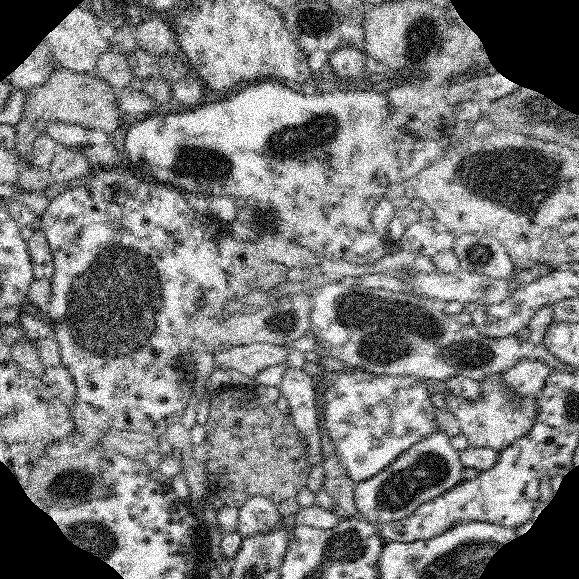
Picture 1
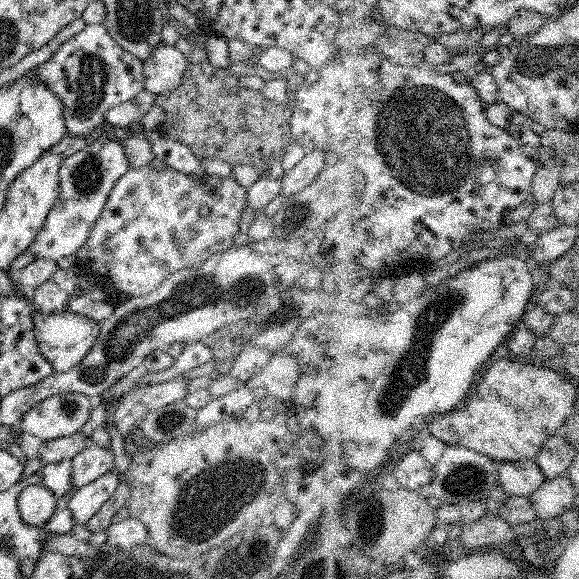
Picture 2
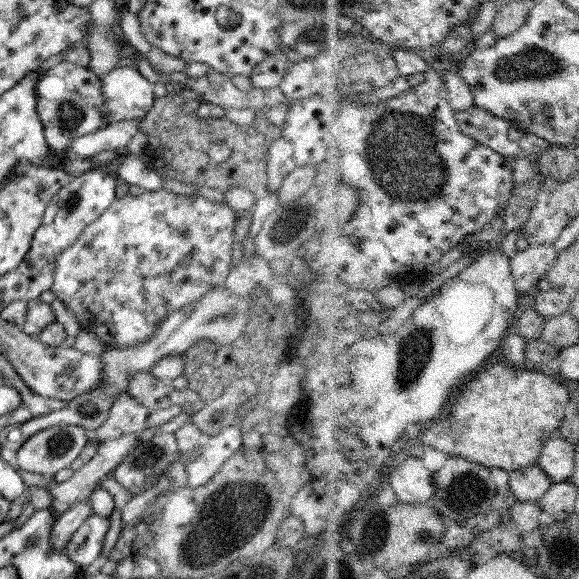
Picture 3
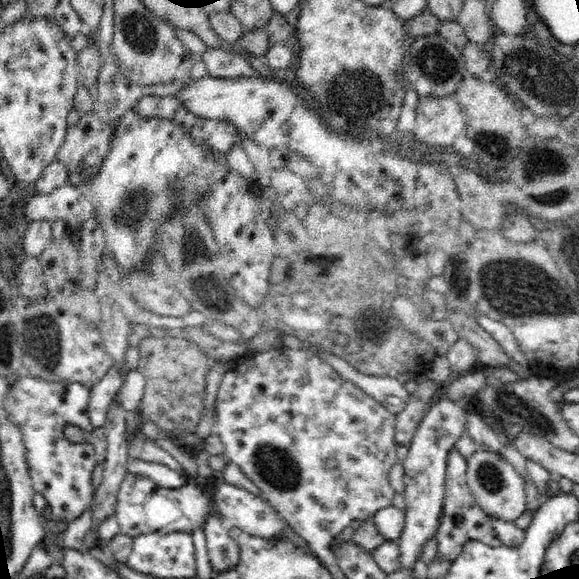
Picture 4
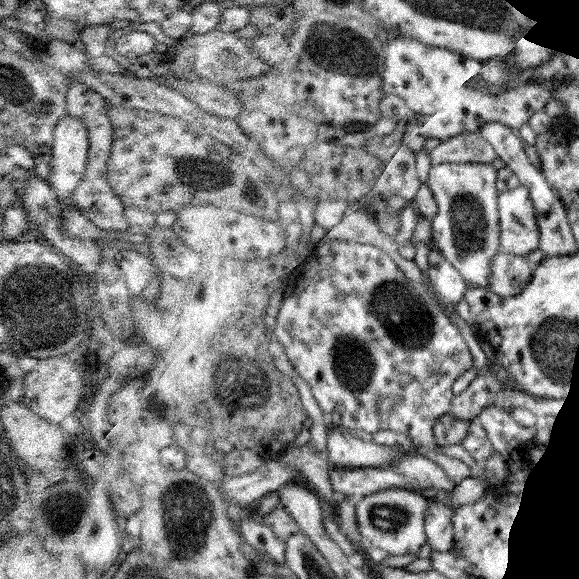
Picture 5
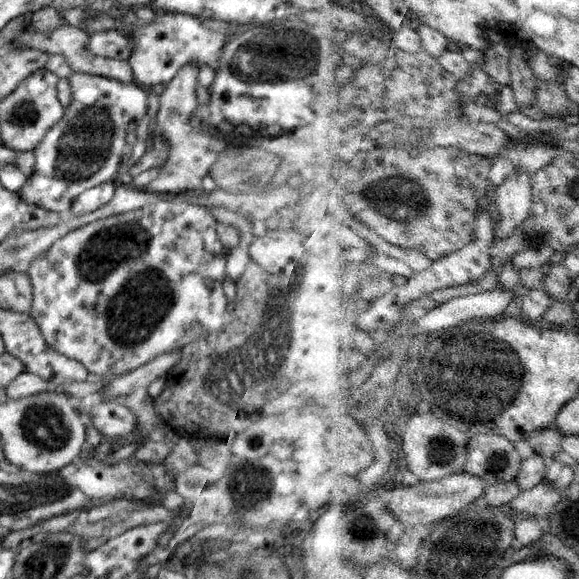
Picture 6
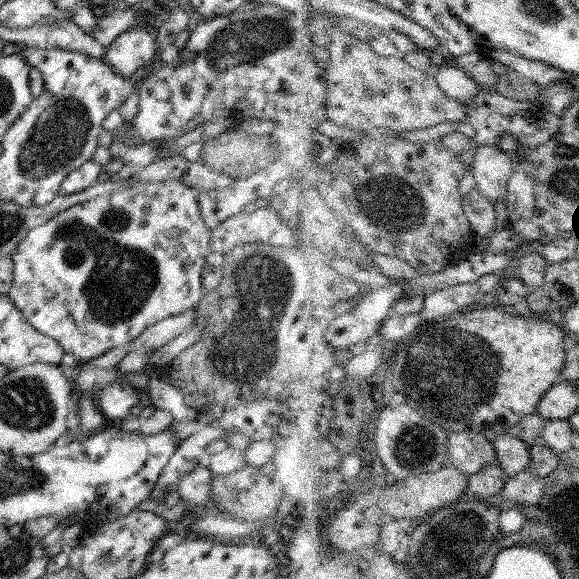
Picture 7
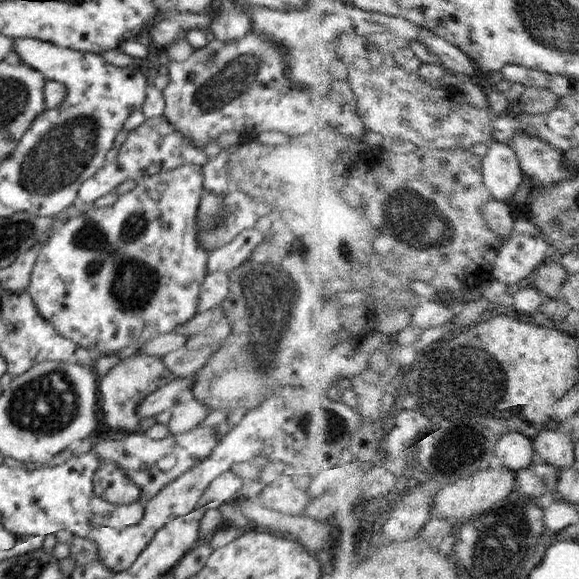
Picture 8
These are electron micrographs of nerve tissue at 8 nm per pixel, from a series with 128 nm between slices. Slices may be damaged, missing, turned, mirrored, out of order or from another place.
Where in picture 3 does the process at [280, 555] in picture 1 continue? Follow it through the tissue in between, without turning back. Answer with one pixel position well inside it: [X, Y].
[106, 48]

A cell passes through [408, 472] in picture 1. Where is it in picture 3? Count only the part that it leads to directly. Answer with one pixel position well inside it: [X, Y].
[87, 195]

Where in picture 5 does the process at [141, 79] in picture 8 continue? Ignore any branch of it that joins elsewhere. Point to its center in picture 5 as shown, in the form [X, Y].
[465, 231]

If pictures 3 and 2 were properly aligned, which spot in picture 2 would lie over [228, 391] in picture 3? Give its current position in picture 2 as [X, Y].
[236, 364]

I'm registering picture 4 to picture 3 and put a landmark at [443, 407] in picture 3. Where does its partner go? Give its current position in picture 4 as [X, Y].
[367, 113]

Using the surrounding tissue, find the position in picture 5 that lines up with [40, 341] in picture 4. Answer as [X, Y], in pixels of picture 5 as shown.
[333, 40]

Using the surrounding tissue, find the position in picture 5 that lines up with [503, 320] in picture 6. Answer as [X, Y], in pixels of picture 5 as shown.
[34, 238]

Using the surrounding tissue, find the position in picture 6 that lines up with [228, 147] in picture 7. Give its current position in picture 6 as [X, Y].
[250, 167]

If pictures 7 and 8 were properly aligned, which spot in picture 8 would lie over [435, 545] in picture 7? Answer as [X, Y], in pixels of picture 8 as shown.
[469, 553]

